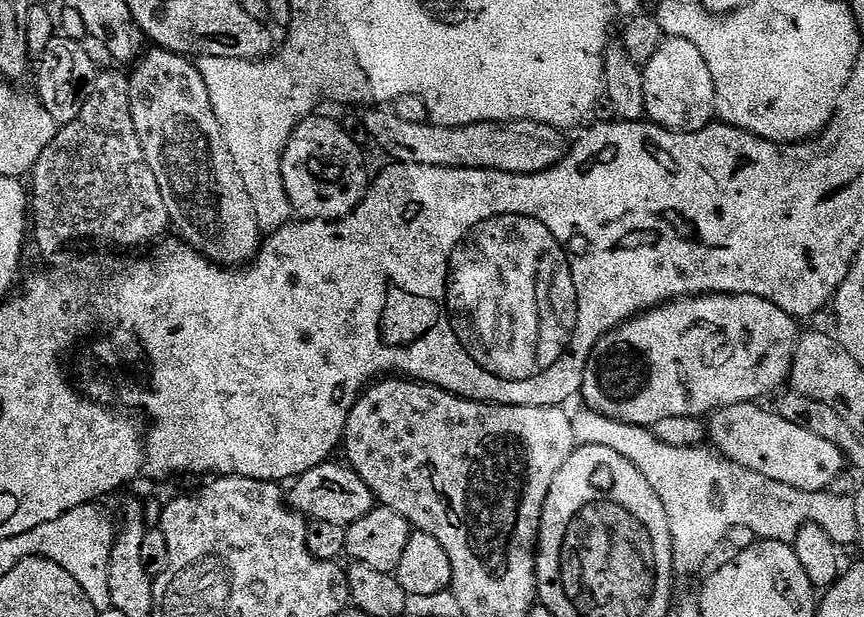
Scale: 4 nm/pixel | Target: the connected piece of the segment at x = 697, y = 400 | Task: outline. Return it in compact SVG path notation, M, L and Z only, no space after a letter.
M686 296L678 300L670 300L666 304L658 304L655 308L649 308L647 312L641 312L633 316L631 320L625 320L623 324L607 332L594 346L594 350L588 359L586 374L584 375L584 387L582 397L589 409L600 412L615 420L621 420L627 424L643 424L655 426L662 422L662 418L686 418L695 416L704 418L709 415L704 408L704 368L708 368L708 362L756 362L758 368L792 368L792 358L796 353L798 335L796 336L797 321L786 310L774 306L774 302L763 300L757 296Z

